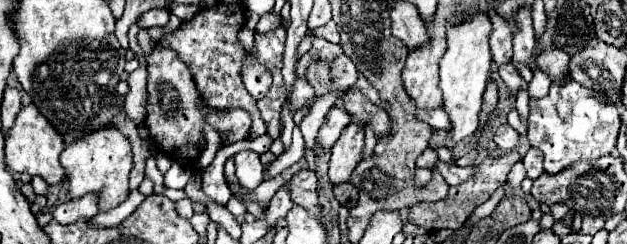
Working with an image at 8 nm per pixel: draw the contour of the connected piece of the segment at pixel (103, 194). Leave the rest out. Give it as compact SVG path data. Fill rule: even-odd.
M116 128L98 130L98 134L90 134L90 138L82 138L82 142L72 142L64 148L60 162L66 170L70 200L82 198L86 194L98 196L98 210L108 212L120 206L128 198L128 176L132 170L132 150L130 140L122 136Z

